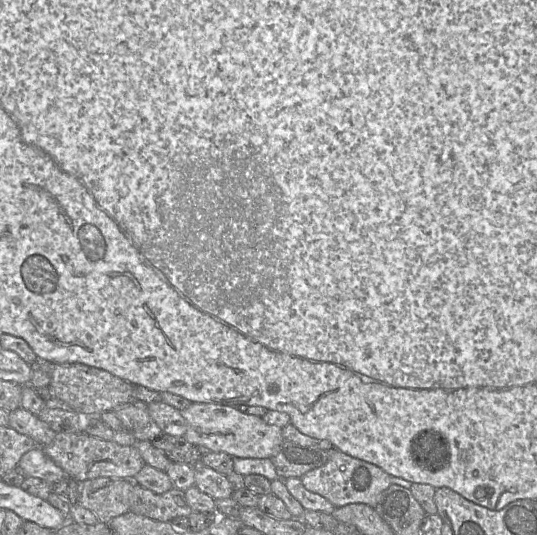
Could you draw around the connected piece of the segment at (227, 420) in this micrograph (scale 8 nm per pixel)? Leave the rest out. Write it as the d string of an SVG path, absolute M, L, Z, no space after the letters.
M194 402L181 414L187 422L184 435L187 441L211 452L225 452L238 458L271 459L284 442L282 428L267 424L261 417L241 412L238 406Z

